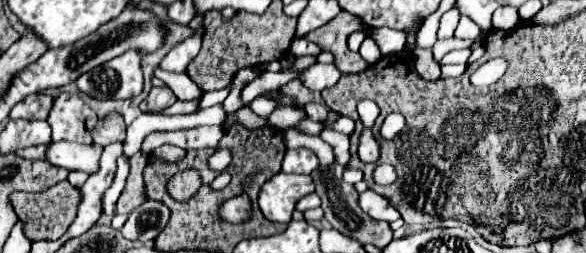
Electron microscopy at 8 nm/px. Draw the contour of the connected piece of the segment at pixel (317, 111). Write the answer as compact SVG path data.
M306 104L304 110L312 122L324 122L326 114L328 114L328 110L322 104Z

